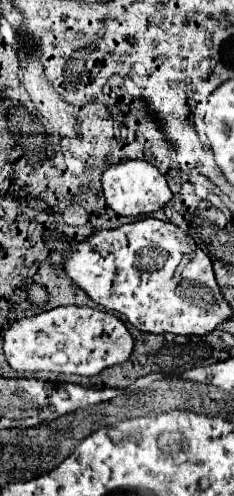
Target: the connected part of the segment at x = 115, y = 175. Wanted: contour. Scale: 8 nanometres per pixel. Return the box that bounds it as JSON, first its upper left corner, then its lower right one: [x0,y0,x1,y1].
[103,161,171,216]

